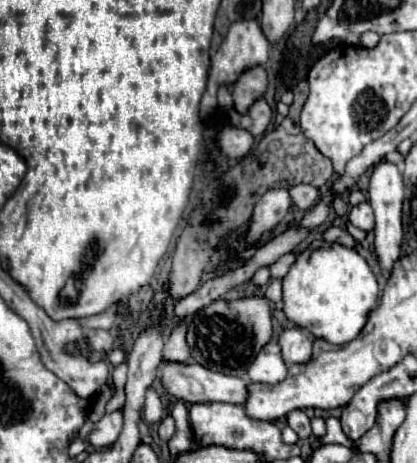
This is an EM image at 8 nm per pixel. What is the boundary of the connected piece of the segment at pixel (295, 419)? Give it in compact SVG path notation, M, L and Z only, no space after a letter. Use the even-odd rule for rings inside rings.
M292 411L292 413L288 413L286 419L288 419L288 425L296 431L296 435L300 439L308 439L312 435L310 419L308 419L308 415L304 411Z

